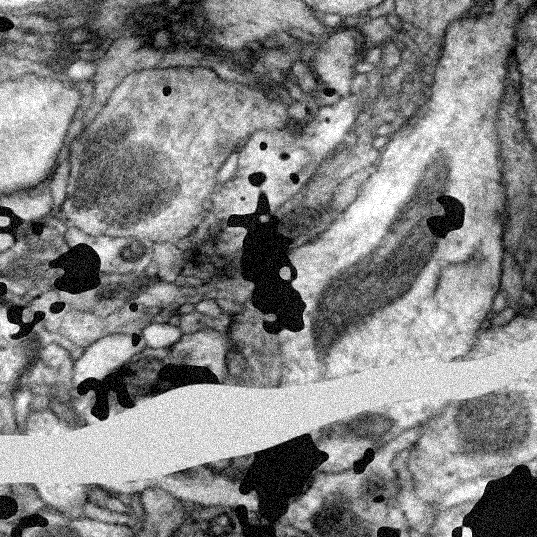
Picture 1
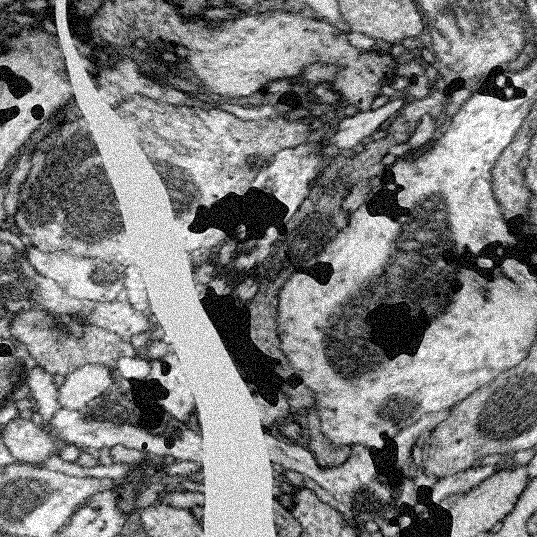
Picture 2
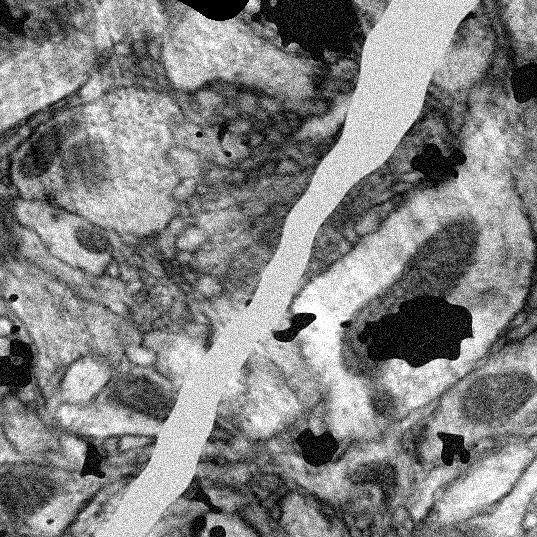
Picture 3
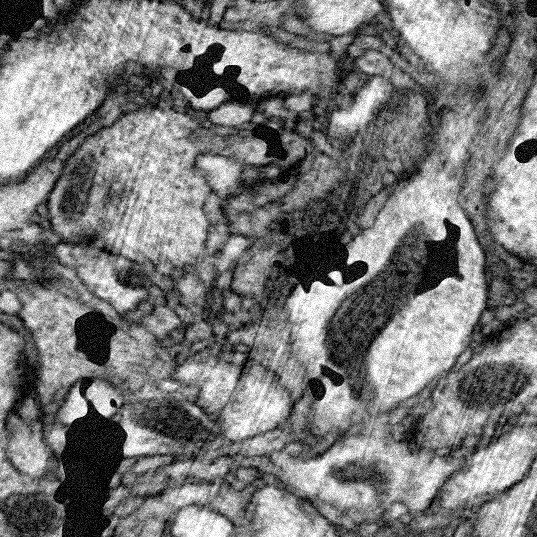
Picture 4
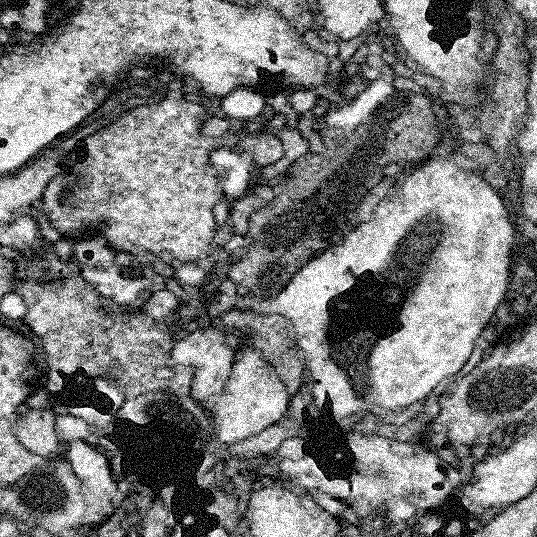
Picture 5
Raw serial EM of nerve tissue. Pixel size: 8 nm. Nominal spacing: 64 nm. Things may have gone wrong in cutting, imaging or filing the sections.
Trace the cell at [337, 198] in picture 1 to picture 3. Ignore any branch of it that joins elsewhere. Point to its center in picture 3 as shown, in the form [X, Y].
[368, 222]

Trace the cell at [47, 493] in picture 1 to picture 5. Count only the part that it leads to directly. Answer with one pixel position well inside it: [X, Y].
[35, 430]

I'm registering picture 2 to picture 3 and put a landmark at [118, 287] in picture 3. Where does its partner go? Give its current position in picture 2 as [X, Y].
[123, 310]

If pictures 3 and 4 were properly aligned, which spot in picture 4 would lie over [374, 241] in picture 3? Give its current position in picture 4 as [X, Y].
[369, 234]

